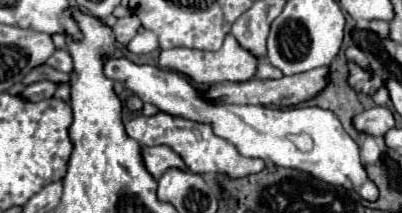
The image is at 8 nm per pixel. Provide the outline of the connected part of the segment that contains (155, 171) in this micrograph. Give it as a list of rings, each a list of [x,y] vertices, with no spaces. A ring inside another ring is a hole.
[[[142,146],[142,160],[146,170],[158,180],[168,168],[180,168],[186,170],[182,158],[168,146]]]

